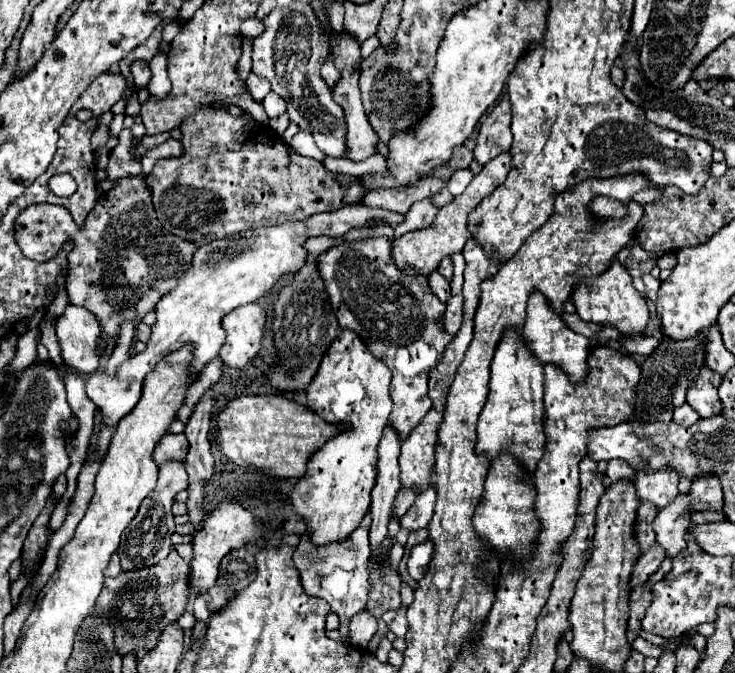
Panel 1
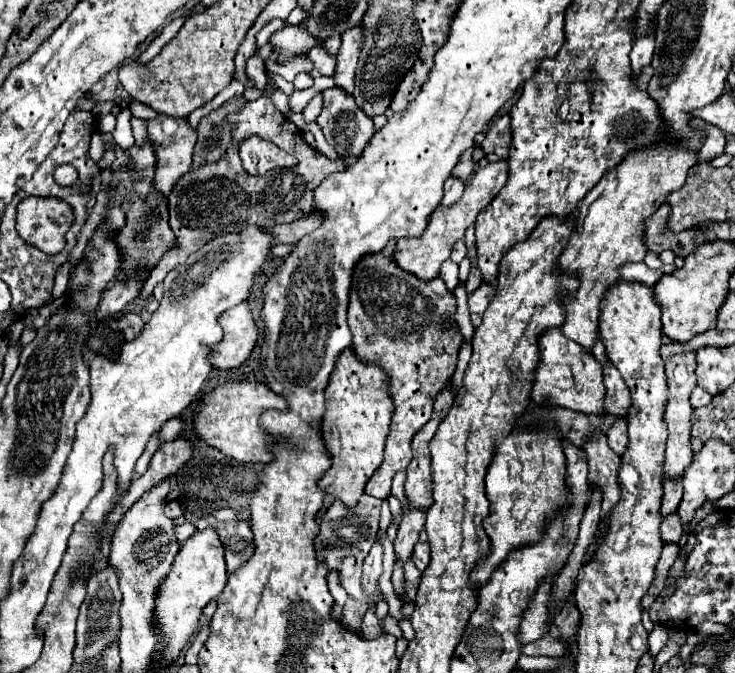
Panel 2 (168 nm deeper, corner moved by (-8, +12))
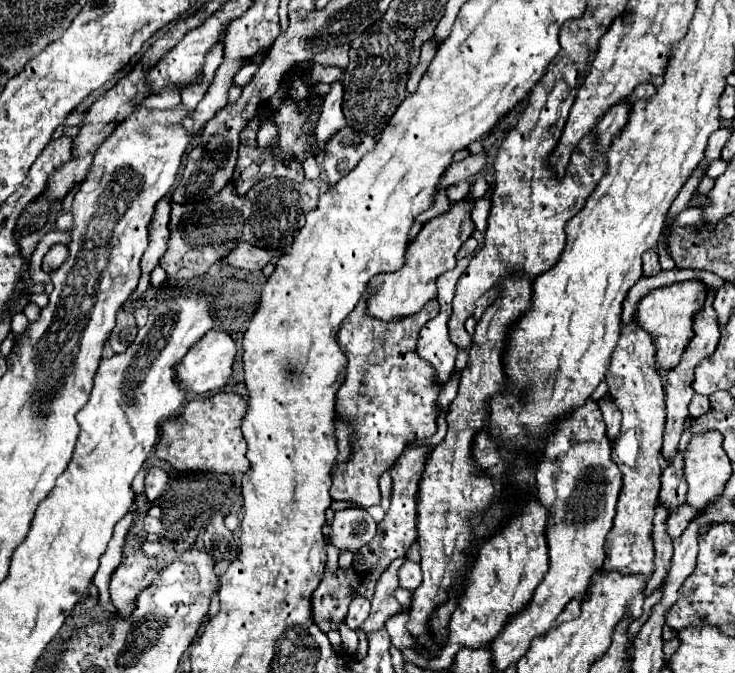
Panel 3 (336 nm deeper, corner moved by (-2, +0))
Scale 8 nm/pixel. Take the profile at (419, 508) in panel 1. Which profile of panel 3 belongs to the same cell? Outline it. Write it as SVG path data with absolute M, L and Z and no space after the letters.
M398 558L390 564L390 568L380 576L376 584L376 594L372 598L372 610L366 622L360 626L360 630L370 636L372 632L384 628L386 620L394 614L402 612L402 606L394 598L394 590L398 588L398 568L404 564L404 558Z

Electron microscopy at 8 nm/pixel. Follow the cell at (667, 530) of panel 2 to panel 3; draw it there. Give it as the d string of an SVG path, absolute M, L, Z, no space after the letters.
M682 504L682 508L676 508L676 510L670 514L668 522L666 522L670 538L672 538L672 540L678 538L678 536L686 530L688 522L690 522L692 518L696 518L696 514L698 514L698 510L696 510L696 508L690 508L688 504Z

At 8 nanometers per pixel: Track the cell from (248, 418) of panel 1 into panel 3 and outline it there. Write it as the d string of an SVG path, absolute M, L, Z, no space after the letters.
M220 392L208 398L190 400L184 412L162 424L162 434L156 444L156 456L180 472L218 472L240 476L250 468L244 448L240 422L248 410L242 396Z

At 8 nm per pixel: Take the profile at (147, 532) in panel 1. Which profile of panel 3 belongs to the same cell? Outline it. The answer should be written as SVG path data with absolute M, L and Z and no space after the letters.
M130 538L122 552L122 564L114 570L110 580L110 598L120 616L130 616L138 594L156 578L158 560L144 556L140 544Z

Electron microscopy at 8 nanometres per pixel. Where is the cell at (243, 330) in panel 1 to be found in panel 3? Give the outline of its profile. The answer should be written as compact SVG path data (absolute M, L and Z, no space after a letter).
M210 330L180 360L180 364L176 366L176 380L178 380L180 388L186 390L186 392L196 392L196 394L214 392L218 388L222 388L226 384L226 380L230 378L234 356L236 356L234 340L226 332L222 332L222 330Z

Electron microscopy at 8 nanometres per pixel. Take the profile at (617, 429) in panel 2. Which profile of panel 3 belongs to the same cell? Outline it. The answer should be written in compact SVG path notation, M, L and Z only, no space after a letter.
M606 398L598 400L598 404L600 404L602 416L604 416L606 428L608 428L608 438L614 440L618 436L618 432L620 432L620 420L622 420L622 416L618 412L618 406L614 404L614 400L606 400Z

